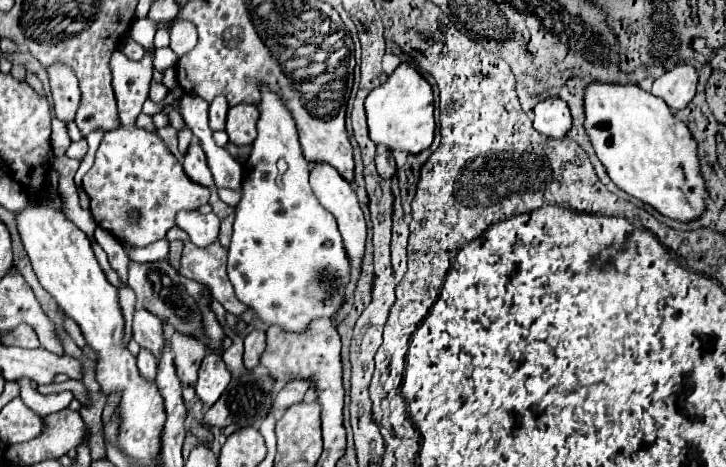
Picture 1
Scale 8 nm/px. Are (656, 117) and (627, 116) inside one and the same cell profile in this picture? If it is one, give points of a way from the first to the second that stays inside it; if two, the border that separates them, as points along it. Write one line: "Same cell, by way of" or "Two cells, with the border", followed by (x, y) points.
Same cell, by way of (642, 117)

